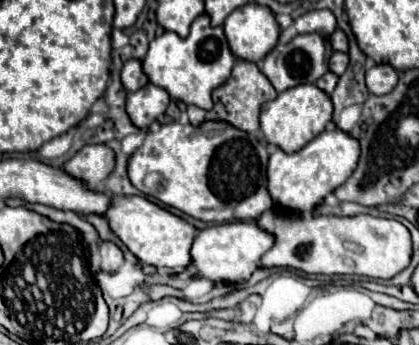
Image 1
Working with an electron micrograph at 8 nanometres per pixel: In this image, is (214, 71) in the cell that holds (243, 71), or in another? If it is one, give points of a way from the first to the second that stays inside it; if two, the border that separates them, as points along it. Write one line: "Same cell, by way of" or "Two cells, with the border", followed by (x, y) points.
Two cells, with the border (188, 105), (198, 106), (203, 110), (212, 110), (214, 106), (212, 93), (215, 91), (215, 88), (219, 88), (219, 86), (227, 82), (236, 59)

